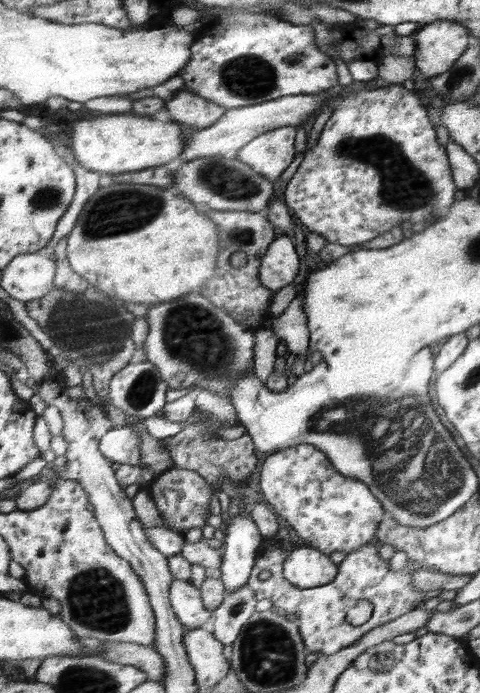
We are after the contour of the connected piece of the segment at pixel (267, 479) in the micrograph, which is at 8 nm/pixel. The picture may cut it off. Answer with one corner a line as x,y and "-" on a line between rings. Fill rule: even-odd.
296,445
274,451
265,458
260,486
274,512
293,528
300,544
308,544
324,554
362,548
378,532
386,510
372,496
368,484
348,478
333,467
325,451
312,445

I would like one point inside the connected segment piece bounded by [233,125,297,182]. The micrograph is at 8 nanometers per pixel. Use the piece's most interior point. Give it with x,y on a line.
268,154

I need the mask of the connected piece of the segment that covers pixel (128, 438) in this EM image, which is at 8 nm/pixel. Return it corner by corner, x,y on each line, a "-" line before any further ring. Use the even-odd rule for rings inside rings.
130,426
113,428
101,440
101,451
114,462
134,466
141,463
140,442
138,433

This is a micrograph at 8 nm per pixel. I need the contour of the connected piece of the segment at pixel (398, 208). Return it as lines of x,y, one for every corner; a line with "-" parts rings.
410,85
380,87
346,98
334,108
316,144
302,156
304,160
286,184
284,203
294,219
323,236
327,243
352,246
380,237
398,226
407,227
410,222
432,224
426,221
433,218
436,223
453,206
456,188
448,152
438,144
436,129

